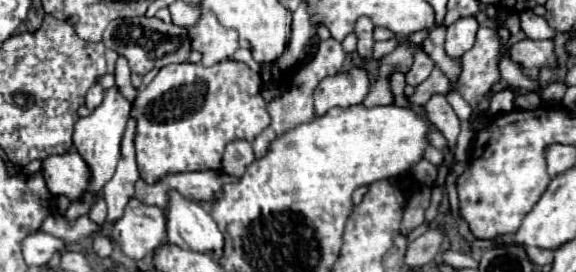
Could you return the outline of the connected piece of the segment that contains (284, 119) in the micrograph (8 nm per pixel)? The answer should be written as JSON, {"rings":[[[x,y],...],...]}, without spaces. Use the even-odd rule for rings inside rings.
{"rings":[[[329,38],[329,40],[321,42],[321,46],[319,46],[317,54],[313,56],[313,60],[311,60],[309,64],[305,64],[305,66],[301,68],[301,72],[291,80],[291,82],[295,82],[295,84],[291,84],[291,88],[289,88],[289,86],[281,86],[281,90],[283,90],[281,98],[277,98],[277,100],[273,100],[273,102],[267,104],[267,110],[269,110],[269,114],[271,114],[271,126],[265,128],[265,130],[253,140],[255,158],[263,158],[263,156],[267,154],[267,150],[269,150],[269,144],[271,144],[279,134],[283,134],[283,132],[287,132],[287,130],[291,130],[291,128],[295,128],[295,126],[299,126],[299,124],[307,124],[307,122],[311,122],[311,120],[315,118],[315,112],[313,112],[314,90],[325,76],[333,76],[333,74],[337,74],[337,72],[341,70],[343,60],[345,60],[345,52],[343,52],[341,44],[339,44],[337,40],[333,40],[333,38]]]}

